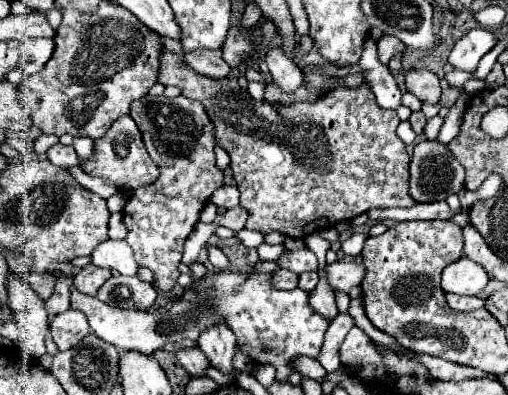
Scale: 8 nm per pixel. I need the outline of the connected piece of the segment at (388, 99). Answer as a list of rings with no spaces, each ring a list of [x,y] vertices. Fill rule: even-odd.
[[[372,38],[366,40],[366,46],[364,46],[364,54],[362,54],[362,74],[366,78],[366,82],[370,84],[378,104],[382,108],[390,108],[390,110],[396,110],[400,106],[400,98],[402,98],[402,92],[400,88],[396,86],[388,66],[384,66],[378,56],[376,56],[376,42]]]

